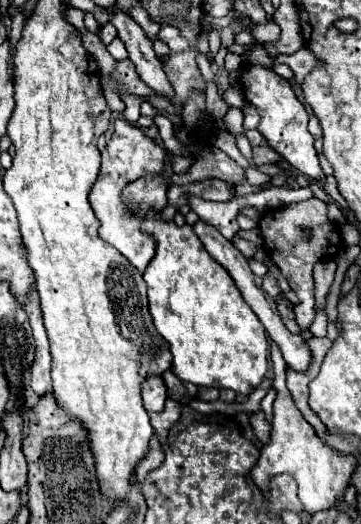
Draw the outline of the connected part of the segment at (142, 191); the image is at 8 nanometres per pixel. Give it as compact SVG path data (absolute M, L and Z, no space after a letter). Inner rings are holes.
M146 174L142 178L138 178L136 182L132 182L130 186L126 186L124 190L124 202L126 204L132 204L136 202L138 206L138 212L142 216L146 216L146 212L150 208L156 208L156 210L162 210L166 204L168 204L168 184L162 176L152 176L152 174Z

